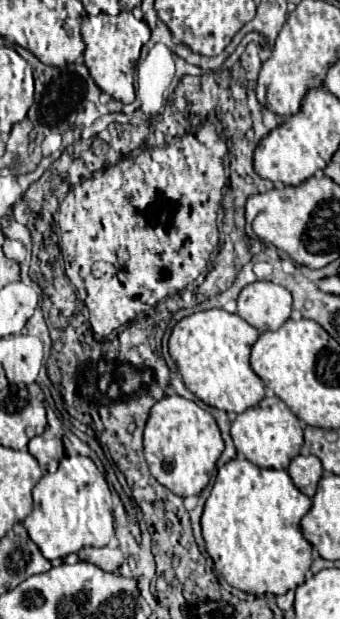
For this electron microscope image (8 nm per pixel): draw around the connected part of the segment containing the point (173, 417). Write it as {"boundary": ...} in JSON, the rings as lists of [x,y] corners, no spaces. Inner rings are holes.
{"boundary":[[[170,395],[152,407],[144,429],[144,455],[156,481],[170,489],[174,495],[200,495],[200,491],[214,475],[216,461],[222,451],[224,441],[216,419],[194,401],[188,401],[180,395]],[[166,459],[172,459],[170,467],[166,467]]]}

